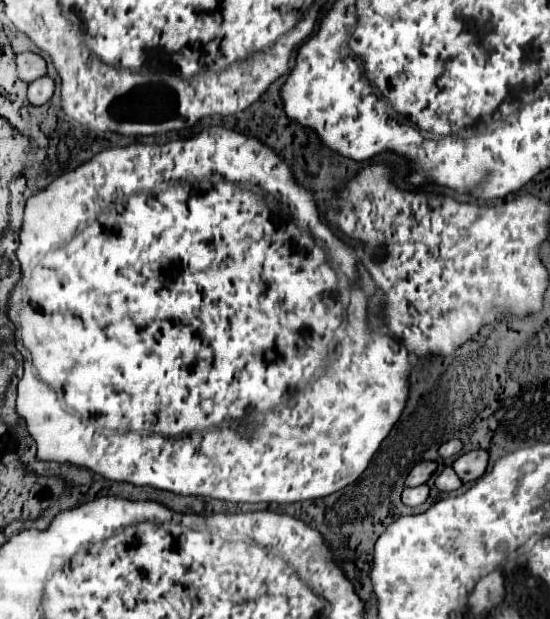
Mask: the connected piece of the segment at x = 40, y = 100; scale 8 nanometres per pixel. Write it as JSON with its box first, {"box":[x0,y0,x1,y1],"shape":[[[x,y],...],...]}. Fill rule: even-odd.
{"box":[27,76,55,106],"shape":[[[43,76],[43,78],[39,78],[39,80],[35,80],[35,82],[29,84],[29,88],[27,88],[27,100],[33,106],[41,106],[41,104],[45,104],[51,98],[53,88],[55,88],[53,80],[49,76]]]}

